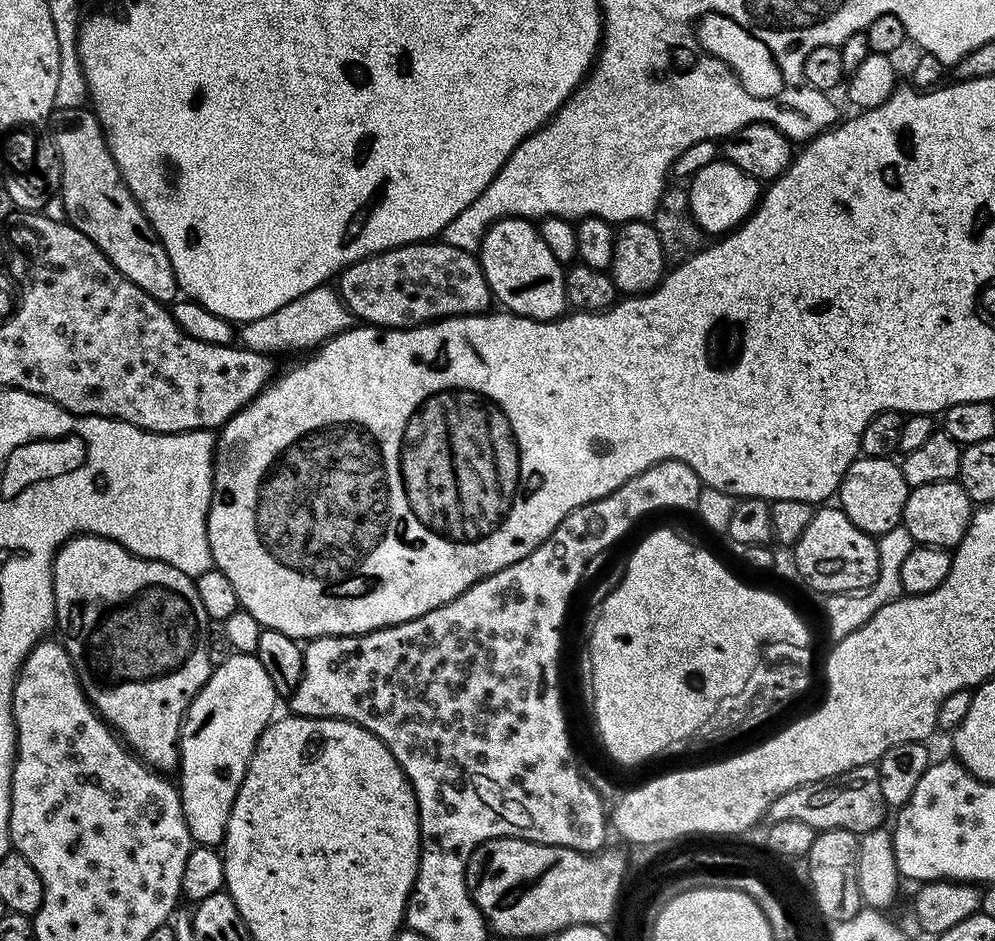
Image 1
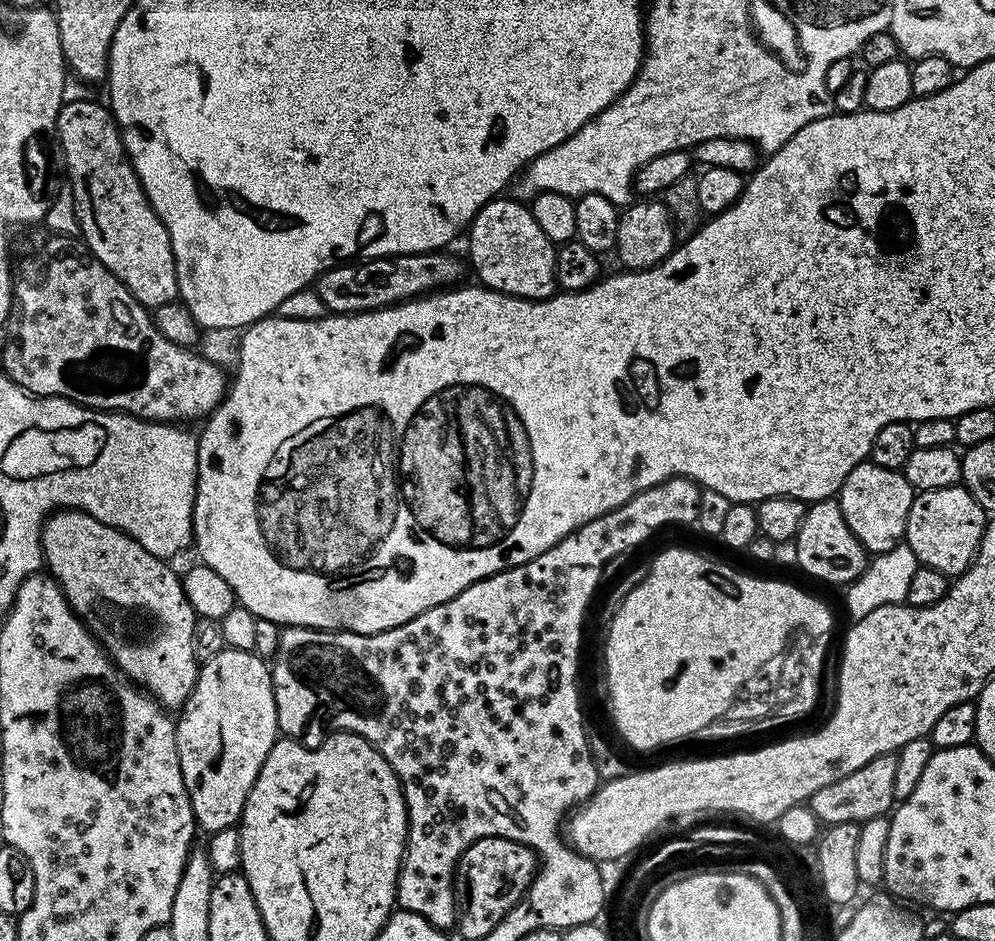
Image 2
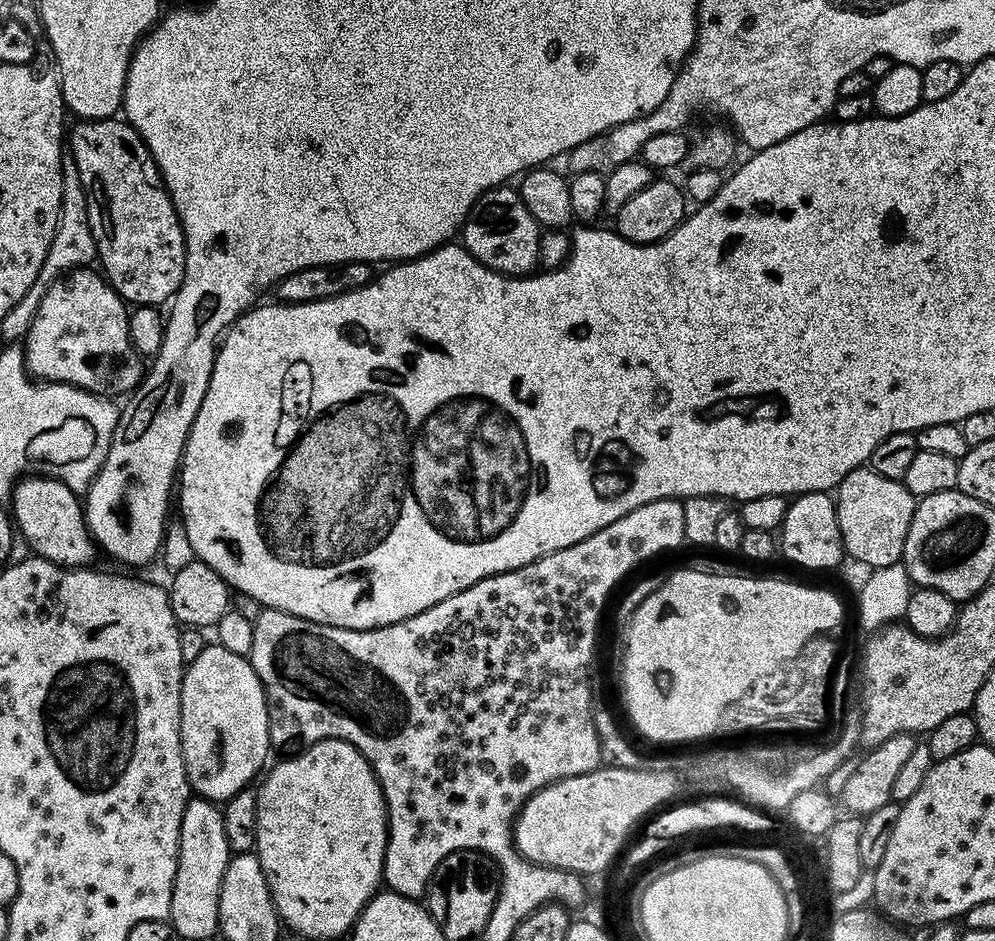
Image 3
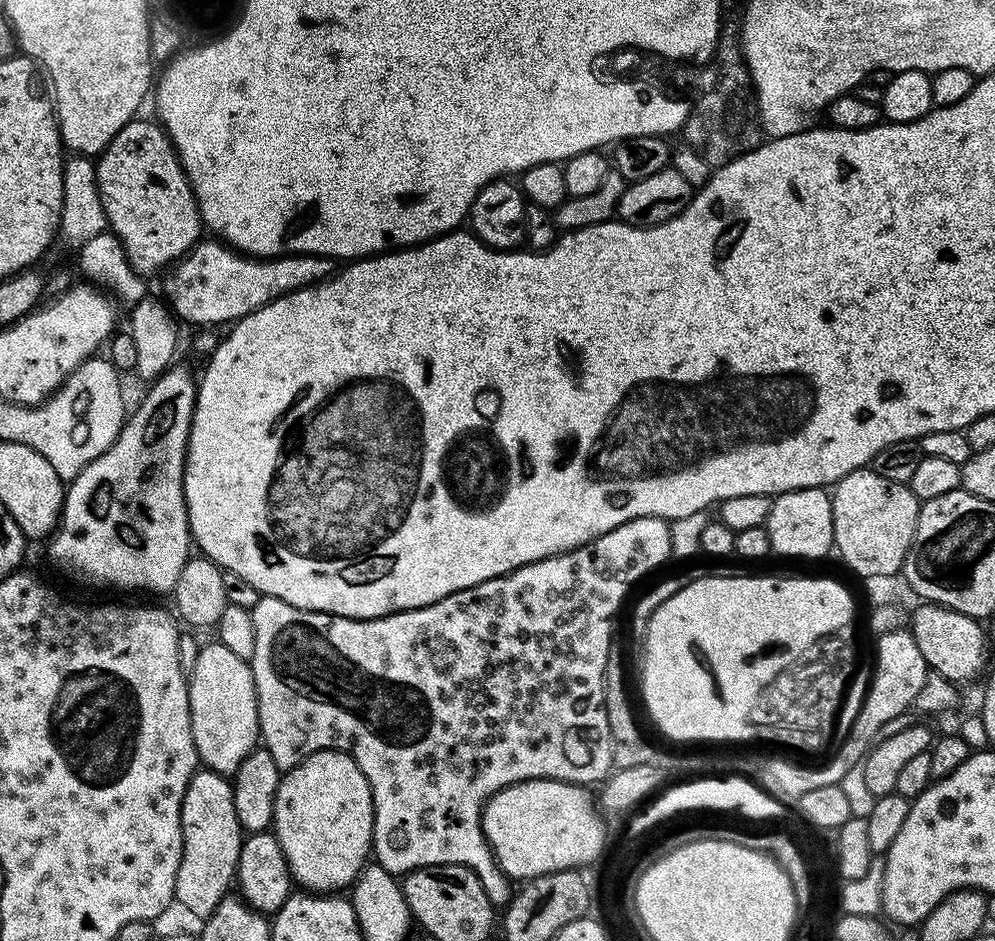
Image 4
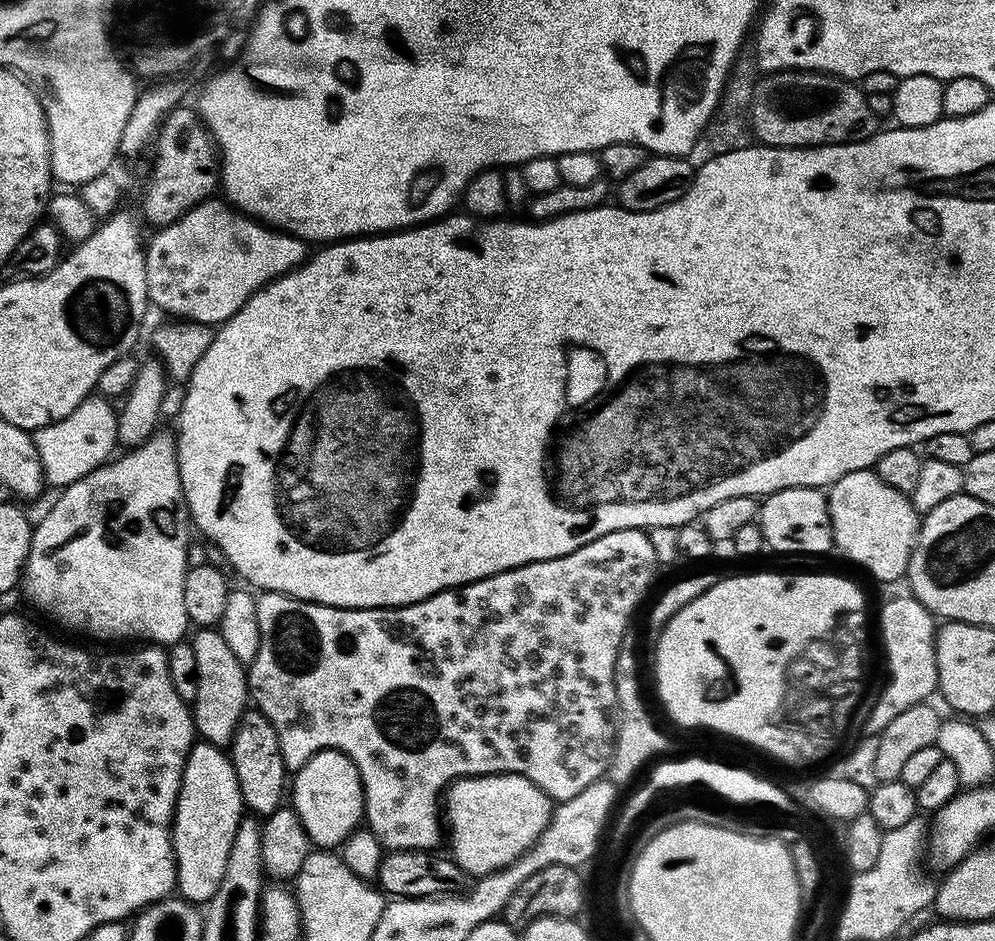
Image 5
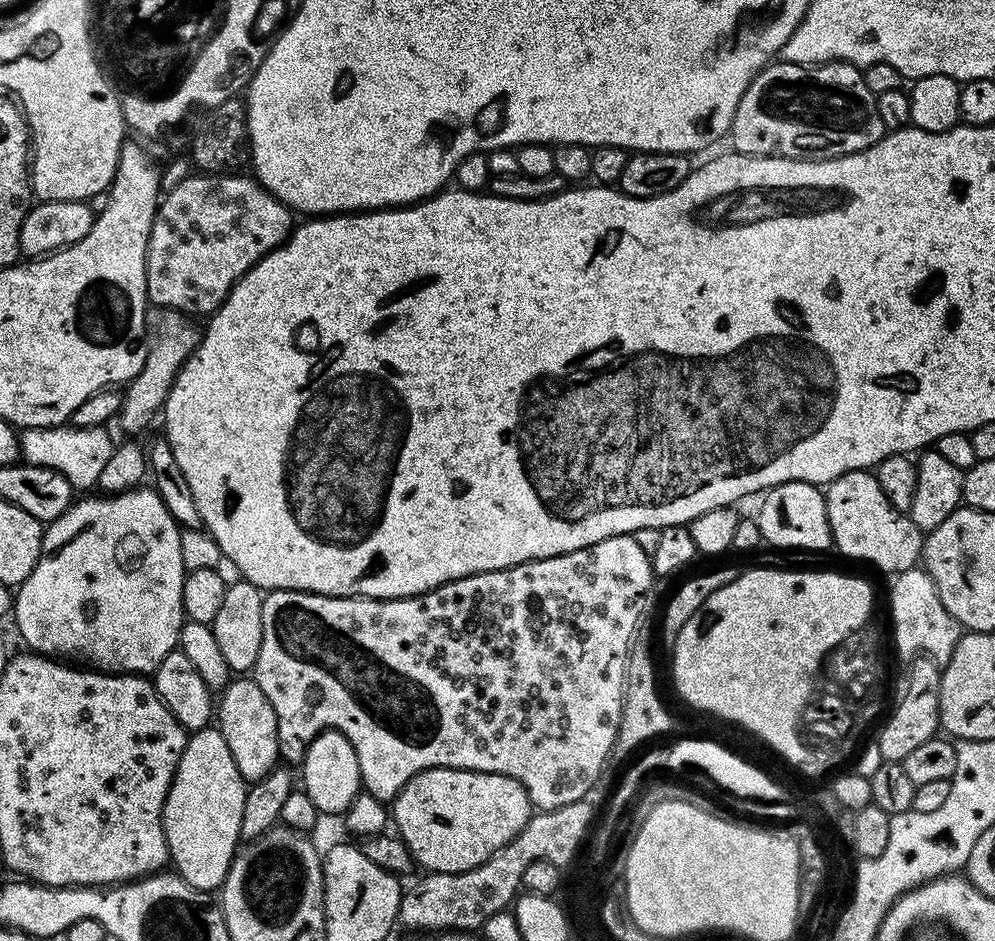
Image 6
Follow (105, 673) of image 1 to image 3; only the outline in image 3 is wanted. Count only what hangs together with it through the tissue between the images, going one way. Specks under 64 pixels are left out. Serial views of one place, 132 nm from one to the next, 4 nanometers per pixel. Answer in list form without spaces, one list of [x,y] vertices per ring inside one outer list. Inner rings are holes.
[[[29,474],[17,480],[12,490],[10,516],[14,521],[15,531],[24,535],[21,536],[23,543],[44,560],[79,568],[91,565],[92,559],[98,556],[98,545],[84,520],[81,497],[61,480],[43,474]]]

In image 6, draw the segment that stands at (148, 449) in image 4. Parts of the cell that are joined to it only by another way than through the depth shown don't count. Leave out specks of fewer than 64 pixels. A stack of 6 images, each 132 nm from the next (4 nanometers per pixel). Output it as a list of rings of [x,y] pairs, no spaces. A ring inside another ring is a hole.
[[[137,486],[130,489],[129,492],[95,495],[89,500],[77,499],[57,520],[51,521],[44,528],[38,562],[31,574],[19,584],[14,592],[16,628],[20,631],[21,638],[28,643],[25,645],[37,654],[43,654],[49,658],[55,657],[57,654],[64,658],[84,655],[86,659],[92,660],[91,667],[96,670],[117,674],[152,674],[162,662],[162,658],[166,658],[166,654],[177,651],[180,631],[186,622],[182,606],[182,586],[186,575],[180,545],[182,529],[170,514],[170,510],[166,510],[158,492],[151,487]]]

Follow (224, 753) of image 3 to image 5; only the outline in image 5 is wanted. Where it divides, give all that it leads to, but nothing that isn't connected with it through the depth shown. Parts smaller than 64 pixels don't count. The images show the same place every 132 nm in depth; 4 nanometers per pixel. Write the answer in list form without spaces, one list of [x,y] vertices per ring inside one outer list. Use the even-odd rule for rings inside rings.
[[[200,630],[197,633],[190,640],[198,662],[198,698],[190,706],[192,719],[201,741],[228,746],[250,704],[248,673],[245,665],[240,664],[238,658],[234,658],[234,653],[226,647],[219,630]]]

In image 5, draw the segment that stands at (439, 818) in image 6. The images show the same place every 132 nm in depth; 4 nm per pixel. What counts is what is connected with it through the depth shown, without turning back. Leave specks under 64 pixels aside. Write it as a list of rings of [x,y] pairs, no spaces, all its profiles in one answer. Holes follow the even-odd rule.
[[[501,772],[498,776],[465,776],[463,780],[455,780],[453,784],[449,784],[446,789],[446,840],[452,843],[452,852],[450,851],[451,859],[456,861],[456,864],[462,869],[465,874],[472,878],[479,878],[502,870],[510,862],[514,862],[526,851],[530,846],[534,846],[534,842],[548,825],[548,820],[552,817],[553,801],[544,793],[541,788],[534,786],[534,782],[530,782],[526,778],[522,778],[513,772]]]

